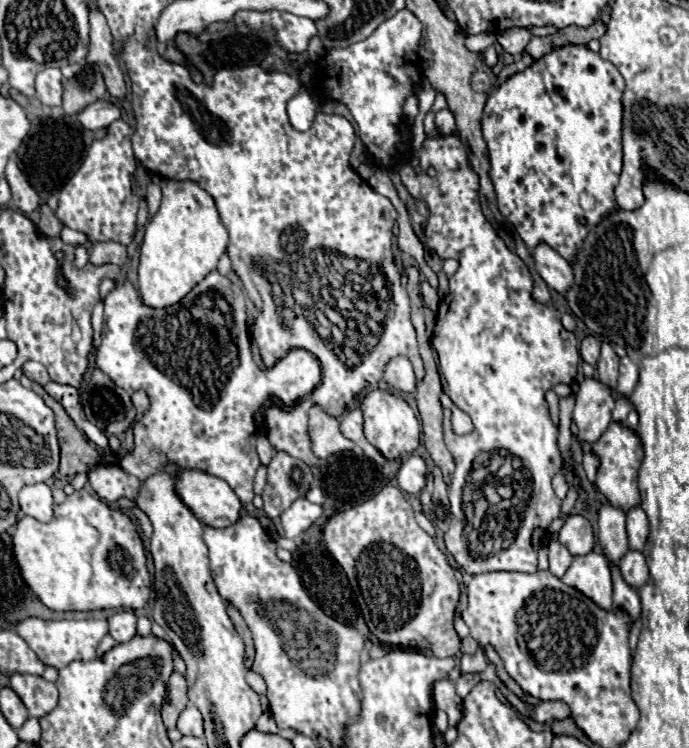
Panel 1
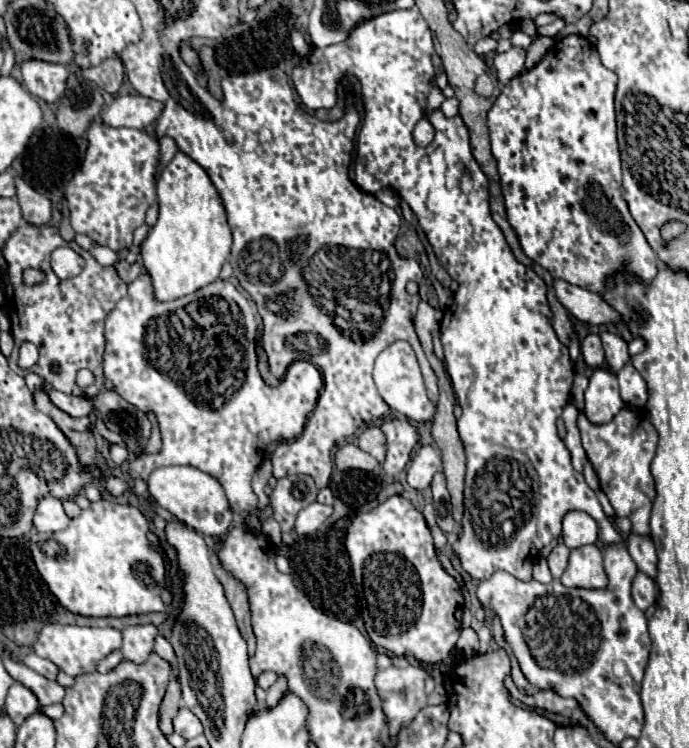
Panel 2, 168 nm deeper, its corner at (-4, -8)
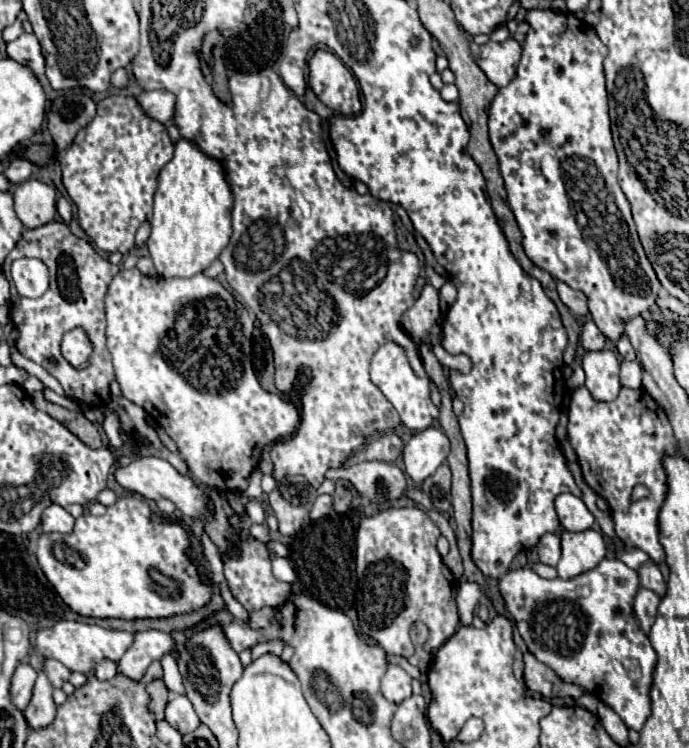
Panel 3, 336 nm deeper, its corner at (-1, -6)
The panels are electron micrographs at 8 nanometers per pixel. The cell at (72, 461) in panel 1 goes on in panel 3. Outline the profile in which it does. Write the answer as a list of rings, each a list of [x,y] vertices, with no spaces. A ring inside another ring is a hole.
[[[33,393],[31,399],[33,399],[33,405],[35,405],[39,411],[45,411],[47,415],[51,415],[51,417],[57,419],[59,423],[63,423],[63,425],[65,425],[71,433],[75,433],[85,445],[89,445],[89,447],[93,447],[93,449],[97,449],[97,447],[103,445],[99,431],[95,429],[95,425],[93,425],[81,411],[69,411],[69,409],[65,409],[65,407],[61,407],[61,405],[53,405],[53,403],[45,401],[41,393]]]

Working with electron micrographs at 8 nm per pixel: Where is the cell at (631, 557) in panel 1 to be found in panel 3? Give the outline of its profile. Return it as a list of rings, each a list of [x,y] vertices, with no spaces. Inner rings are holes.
[[[639,589],[637,597],[635,597],[635,615],[641,623],[641,629],[645,633],[649,633],[649,629],[653,627],[653,621],[657,617],[657,605],[661,603],[661,597],[655,595],[653,591],[649,589]]]

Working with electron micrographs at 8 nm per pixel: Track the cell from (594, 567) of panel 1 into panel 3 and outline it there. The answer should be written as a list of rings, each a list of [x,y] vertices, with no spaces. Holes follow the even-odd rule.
[[[585,529],[581,533],[561,533],[561,559],[557,573],[561,579],[577,577],[593,569],[605,557],[603,533],[595,529]]]

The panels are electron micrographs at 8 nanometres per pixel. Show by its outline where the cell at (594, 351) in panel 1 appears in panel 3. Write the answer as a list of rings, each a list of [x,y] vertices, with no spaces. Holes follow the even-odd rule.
[[[587,321],[581,331],[581,345],[585,351],[601,351],[607,347],[607,337],[597,329],[593,321]]]

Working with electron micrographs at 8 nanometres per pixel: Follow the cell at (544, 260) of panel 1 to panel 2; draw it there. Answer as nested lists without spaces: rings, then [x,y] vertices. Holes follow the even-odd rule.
[[[554,279],[554,291],[558,301],[580,321],[586,321],[592,325],[618,321],[616,311],[598,293],[570,285],[564,279]]]

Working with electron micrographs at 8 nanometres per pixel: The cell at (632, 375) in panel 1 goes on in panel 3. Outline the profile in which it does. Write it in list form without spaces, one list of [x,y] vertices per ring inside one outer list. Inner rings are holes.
[[[621,361],[621,385],[629,389],[641,389],[641,365],[637,361]]]

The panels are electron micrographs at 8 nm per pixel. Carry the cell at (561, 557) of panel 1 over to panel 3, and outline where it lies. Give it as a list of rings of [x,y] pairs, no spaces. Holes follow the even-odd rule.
[[[545,533],[545,537],[541,537],[541,541],[537,543],[537,551],[539,551],[541,563],[555,567],[557,561],[559,561],[559,557],[561,557],[559,535],[555,535],[555,533]]]

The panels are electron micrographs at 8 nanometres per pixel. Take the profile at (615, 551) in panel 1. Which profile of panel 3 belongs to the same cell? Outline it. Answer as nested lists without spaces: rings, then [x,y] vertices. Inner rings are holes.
[[[603,559],[603,561],[601,561],[595,569],[591,569],[589,573],[581,573],[581,575],[565,581],[565,579],[561,579],[561,577],[543,579],[543,577],[539,577],[533,569],[523,567],[523,569],[509,571],[507,575],[503,575],[503,577],[499,579],[499,591],[501,591],[503,599],[505,599],[505,605],[507,605],[509,613],[513,615],[513,621],[515,621],[517,631],[521,633],[523,641],[527,643],[527,649],[529,649],[539,661],[543,661],[545,665],[549,665],[563,681],[567,681],[567,683],[577,683],[577,685],[585,687],[589,693],[593,693],[597,699],[605,701],[605,703],[623,719],[623,723],[625,723],[629,729],[639,731],[639,729],[643,727],[643,723],[647,721],[647,717],[649,717],[649,713],[651,713],[649,689],[651,689],[651,685],[653,685],[653,669],[655,669],[655,663],[657,663],[657,653],[653,651],[647,635],[641,631],[641,625],[639,625],[639,621],[637,621],[637,617],[635,617],[635,611],[633,611],[633,599],[635,599],[635,595],[637,595],[637,591],[639,591],[639,575],[637,575],[635,569],[629,569],[629,567],[627,567],[623,561],[619,561],[619,559]]]

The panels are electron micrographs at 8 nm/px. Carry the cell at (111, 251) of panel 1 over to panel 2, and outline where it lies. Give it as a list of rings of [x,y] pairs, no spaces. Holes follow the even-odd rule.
[[[118,259],[118,275],[126,281],[126,283],[130,283],[130,281],[134,281],[138,275],[140,275],[140,265],[138,263],[128,263],[126,259]]]

